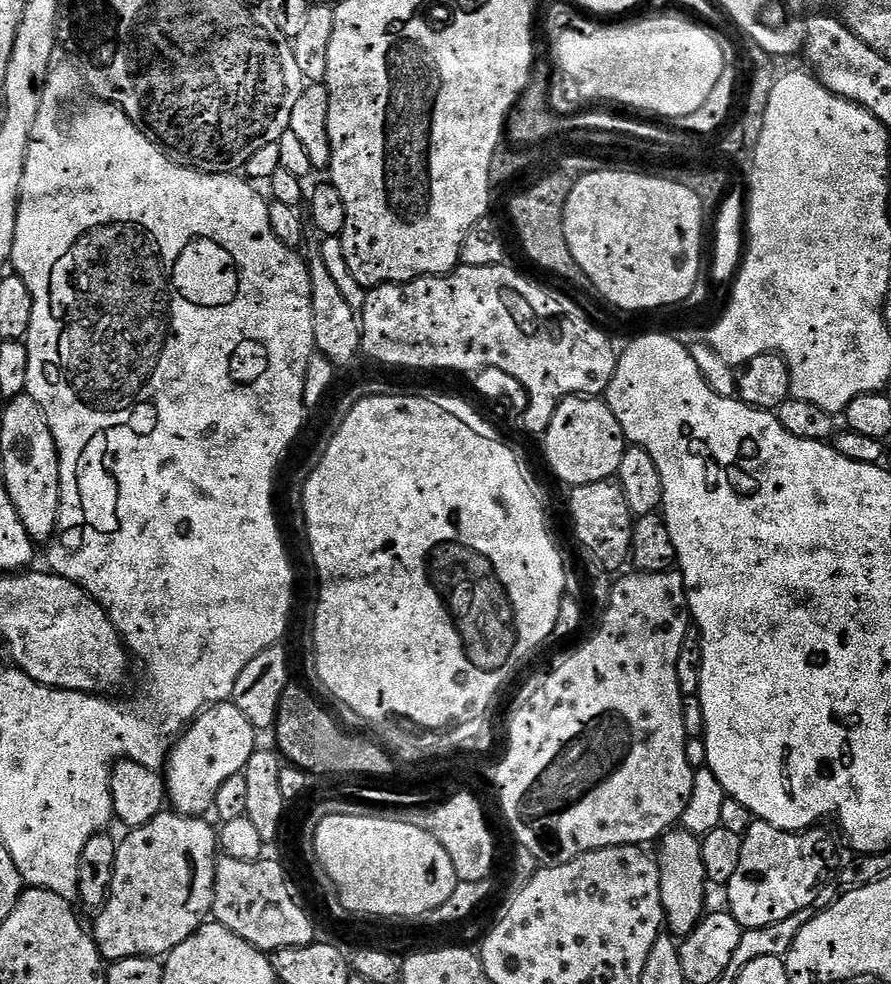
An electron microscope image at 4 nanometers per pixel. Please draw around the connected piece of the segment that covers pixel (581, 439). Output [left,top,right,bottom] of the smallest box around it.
[542,396,626,486]

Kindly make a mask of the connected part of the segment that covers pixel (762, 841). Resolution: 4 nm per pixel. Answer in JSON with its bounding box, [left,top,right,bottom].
[726,820,842,928]

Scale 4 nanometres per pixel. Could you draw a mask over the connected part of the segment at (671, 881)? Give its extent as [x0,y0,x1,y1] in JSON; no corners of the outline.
[658,830,706,937]

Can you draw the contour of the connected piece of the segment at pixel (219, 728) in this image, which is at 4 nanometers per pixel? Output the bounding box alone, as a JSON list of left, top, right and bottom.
[166,702,258,816]

